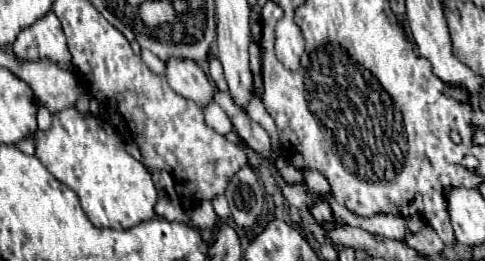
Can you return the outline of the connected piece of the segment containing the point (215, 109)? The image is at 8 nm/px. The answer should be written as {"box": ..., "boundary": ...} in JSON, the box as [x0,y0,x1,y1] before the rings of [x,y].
{"box":[204,102,232,135],"boundary":[[[210,102],[204,109],[205,122],[217,133],[226,135],[232,130],[232,124],[228,116],[215,102]]]}

